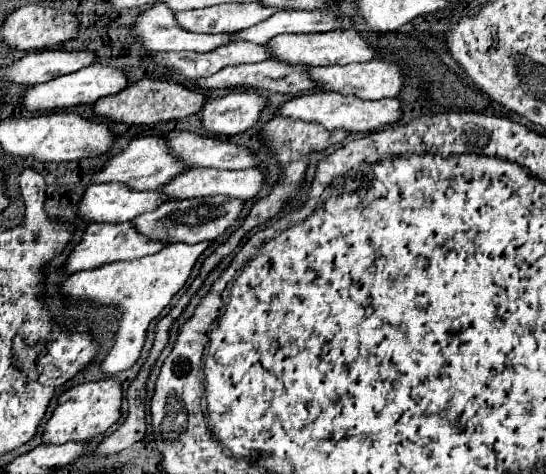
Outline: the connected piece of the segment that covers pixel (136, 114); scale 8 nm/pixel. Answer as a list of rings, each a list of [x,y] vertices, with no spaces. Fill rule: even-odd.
[[[143,78],[135,84],[129,84],[127,88],[123,88],[119,94],[111,94],[107,98],[101,98],[99,102],[93,104],[93,112],[95,116],[101,118],[109,118],[113,122],[125,122],[125,124],[157,124],[157,122],[165,122],[165,120],[179,120],[179,118],[187,118],[195,112],[201,110],[201,106],[205,104],[205,96],[199,92],[193,92],[177,82],[161,82],[161,80],[149,80]]]

